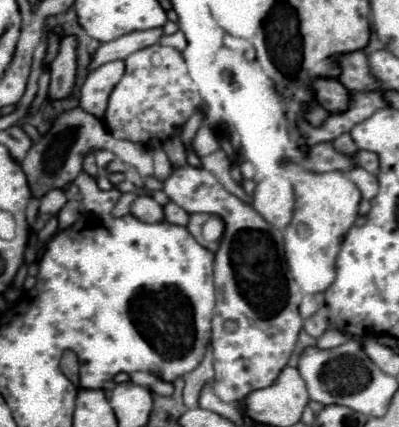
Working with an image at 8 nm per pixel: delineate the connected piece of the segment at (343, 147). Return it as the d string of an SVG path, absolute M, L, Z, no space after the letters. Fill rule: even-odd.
M344 133L342 137L338 137L334 143L334 149L340 151L340 153L354 153L356 151L356 143L352 141L352 137L348 133Z

